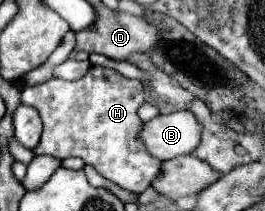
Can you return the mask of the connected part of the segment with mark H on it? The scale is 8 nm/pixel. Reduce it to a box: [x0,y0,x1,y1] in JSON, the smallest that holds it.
[22,66,162,194]

